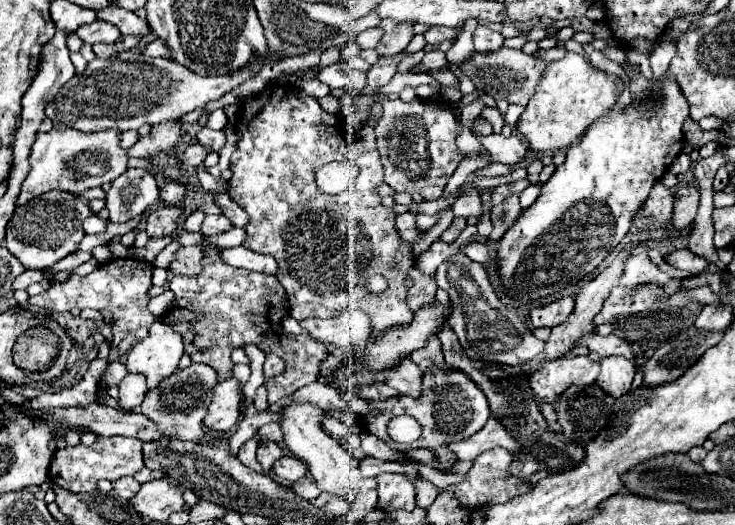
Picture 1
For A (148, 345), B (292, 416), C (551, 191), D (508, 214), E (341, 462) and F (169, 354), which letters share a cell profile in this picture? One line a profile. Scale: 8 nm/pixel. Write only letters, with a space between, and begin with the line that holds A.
A F
B E
C
D

